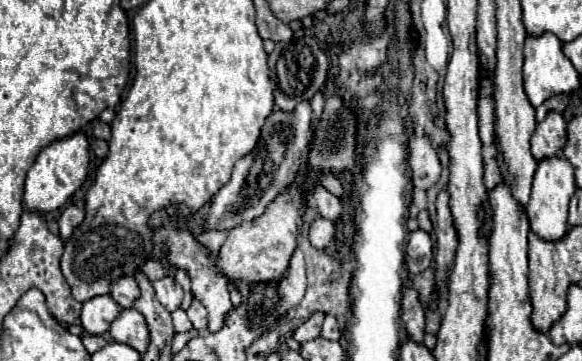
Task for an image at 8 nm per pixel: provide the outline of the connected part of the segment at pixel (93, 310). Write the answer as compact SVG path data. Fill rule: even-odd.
M97 296L83 304L81 310L81 326L89 334L105 334L117 314L121 312L119 304L111 296Z

